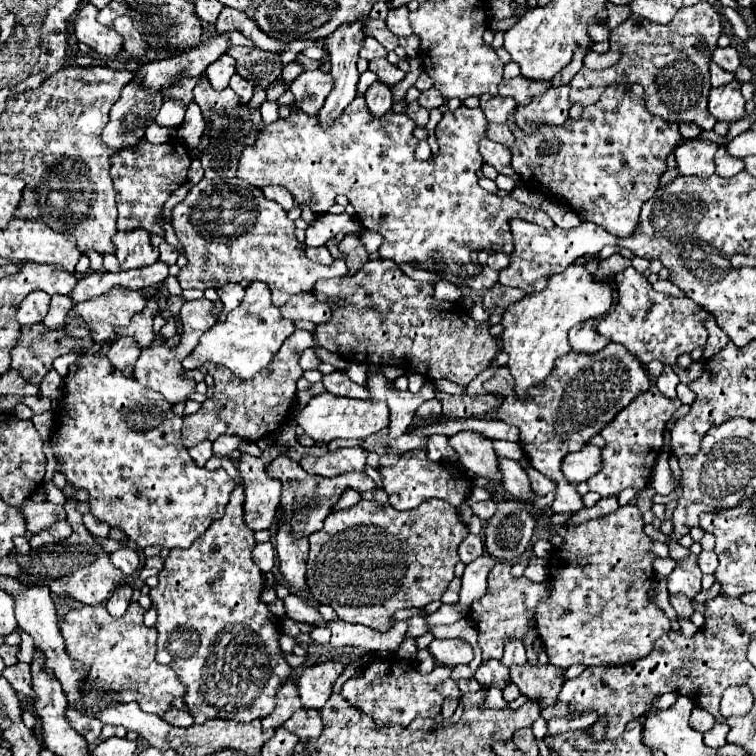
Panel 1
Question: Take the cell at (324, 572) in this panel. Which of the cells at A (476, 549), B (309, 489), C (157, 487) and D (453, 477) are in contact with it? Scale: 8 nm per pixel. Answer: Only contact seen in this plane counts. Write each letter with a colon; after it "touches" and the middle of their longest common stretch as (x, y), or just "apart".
A: touches (459, 544)
B: touches (323, 523)
C: apart
D: touches (422, 502)

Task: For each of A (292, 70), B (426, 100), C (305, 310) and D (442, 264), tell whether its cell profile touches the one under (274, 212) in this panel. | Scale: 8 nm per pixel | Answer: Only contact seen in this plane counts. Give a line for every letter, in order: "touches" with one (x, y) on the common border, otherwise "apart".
A: apart
B: apart
C: touches (293, 295)
D: touches (248, 182)

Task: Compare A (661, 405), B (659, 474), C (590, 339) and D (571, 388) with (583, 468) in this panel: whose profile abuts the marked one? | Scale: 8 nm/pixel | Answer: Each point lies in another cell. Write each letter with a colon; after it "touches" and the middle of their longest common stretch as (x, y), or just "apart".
A: touches (599, 465)
B: apart
C: apart
D: touches (561, 462)

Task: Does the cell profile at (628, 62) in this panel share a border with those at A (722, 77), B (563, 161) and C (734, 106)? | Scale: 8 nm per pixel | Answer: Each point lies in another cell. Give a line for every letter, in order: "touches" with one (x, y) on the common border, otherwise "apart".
A: touches (709, 74)
B: touches (643, 97)
C: touches (708, 107)

